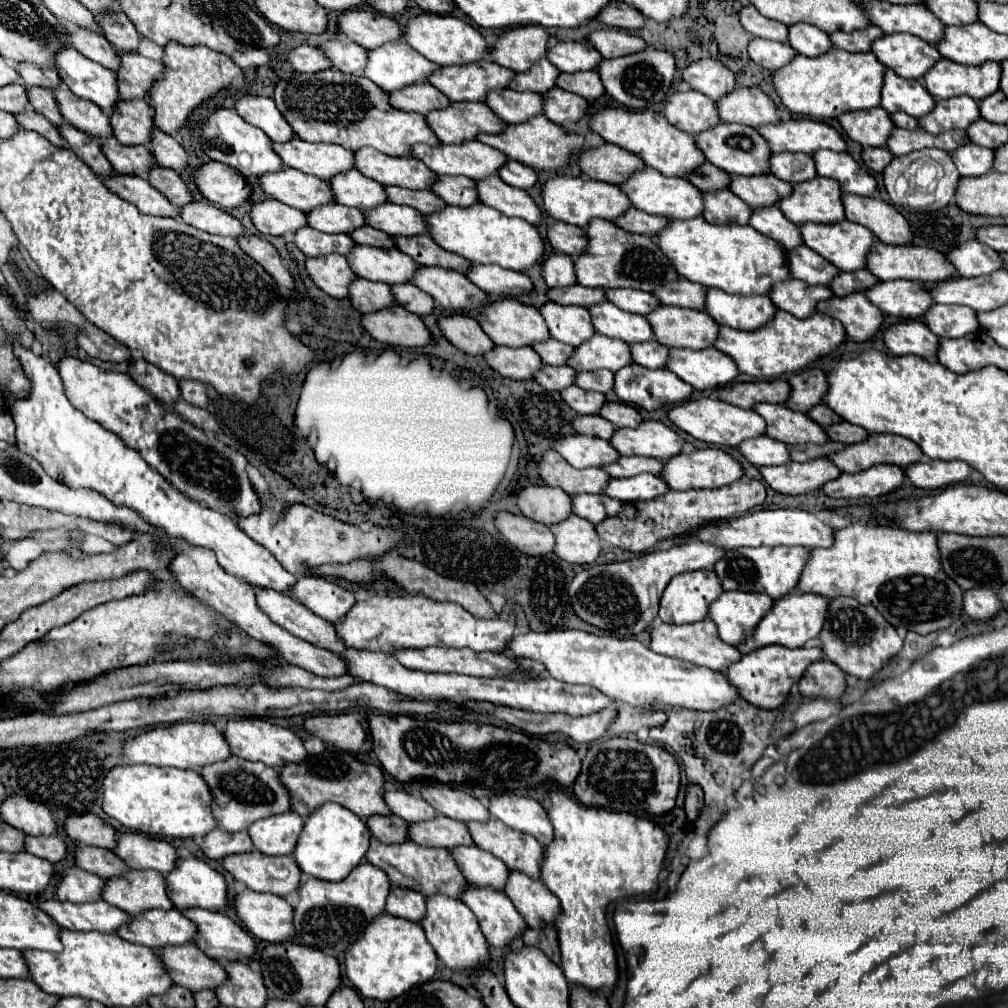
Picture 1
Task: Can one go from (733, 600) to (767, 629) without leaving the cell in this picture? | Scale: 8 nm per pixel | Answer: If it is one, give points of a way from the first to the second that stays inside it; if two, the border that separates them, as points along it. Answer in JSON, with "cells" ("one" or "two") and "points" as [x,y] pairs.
{"cells":"two","points":[[736,646],[743,642],[747,635],[751,635],[759,621],[773,607],[774,600]]}

